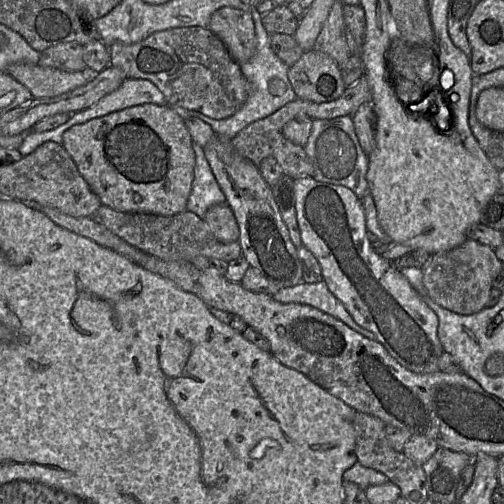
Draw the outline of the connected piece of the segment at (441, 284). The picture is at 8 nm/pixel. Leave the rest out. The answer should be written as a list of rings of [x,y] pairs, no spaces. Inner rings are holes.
[[[468,238],[460,246],[430,256],[422,267],[423,285],[428,296],[438,305],[461,315],[471,315],[483,310],[493,288],[494,278],[503,271],[503,263],[497,258],[494,249]]]

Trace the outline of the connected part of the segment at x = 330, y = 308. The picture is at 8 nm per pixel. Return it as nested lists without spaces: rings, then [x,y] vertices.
[[[324,280],[315,283],[301,282],[293,287],[283,287],[272,297],[281,303],[298,303],[313,306],[341,320],[354,331],[370,340],[377,337],[371,331],[358,325],[342,302],[329,290]]]

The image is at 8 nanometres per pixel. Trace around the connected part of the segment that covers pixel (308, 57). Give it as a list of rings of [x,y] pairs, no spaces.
[[[315,48],[305,51],[300,59],[288,67],[288,79],[296,94],[301,98],[316,103],[330,102],[338,99],[346,90],[340,67],[328,54]]]

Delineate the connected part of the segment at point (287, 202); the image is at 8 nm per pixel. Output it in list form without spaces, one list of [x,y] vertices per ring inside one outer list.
[[[283,174],[273,186],[270,186],[270,189],[281,217],[288,228],[290,239],[298,248],[303,244],[297,223],[293,186],[294,179]]]

